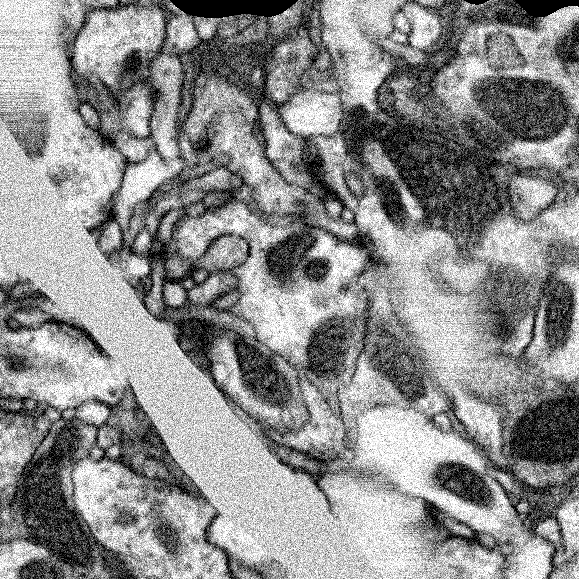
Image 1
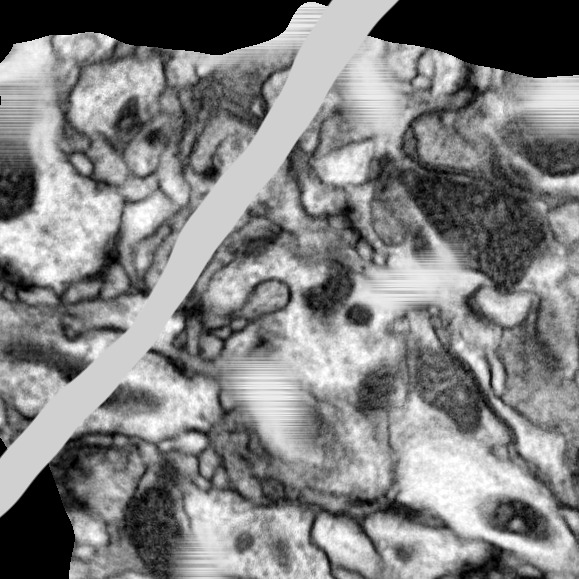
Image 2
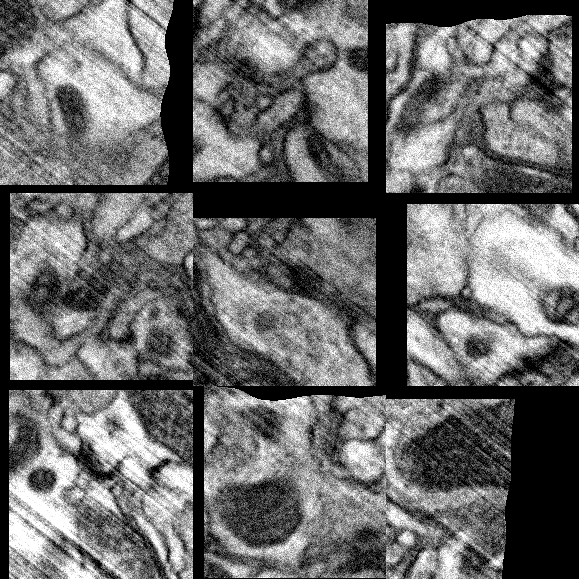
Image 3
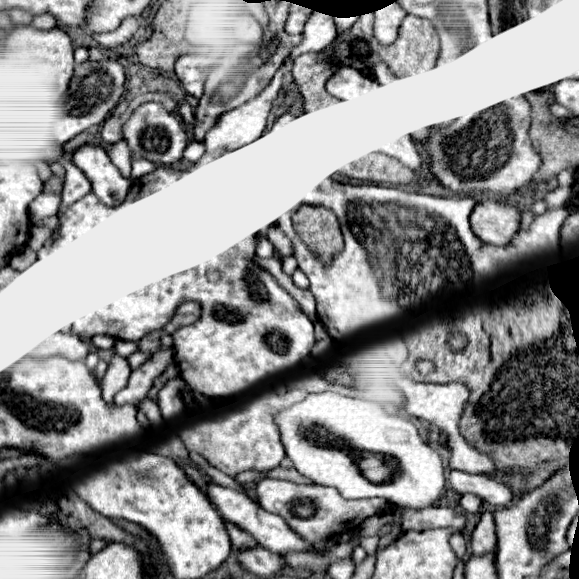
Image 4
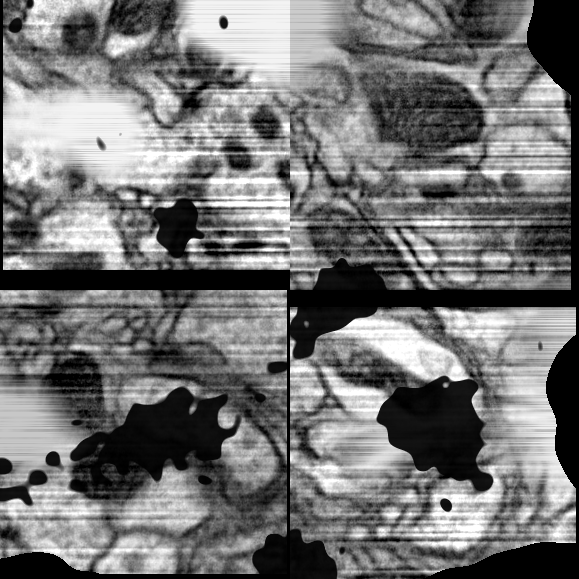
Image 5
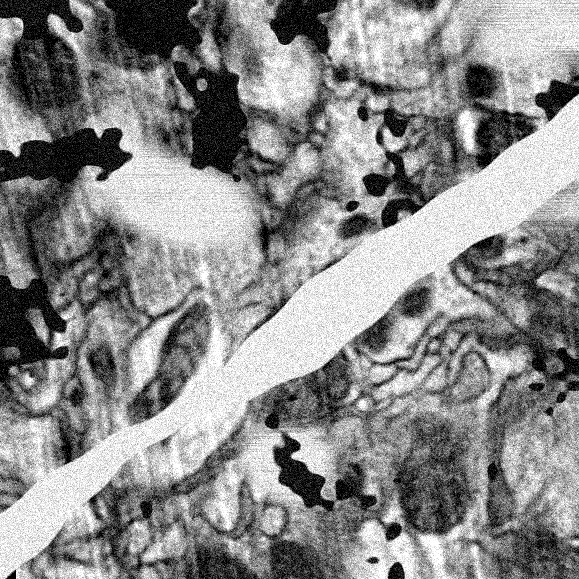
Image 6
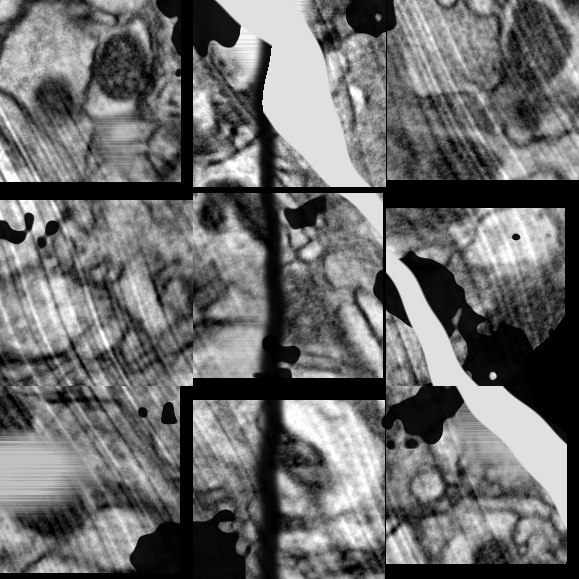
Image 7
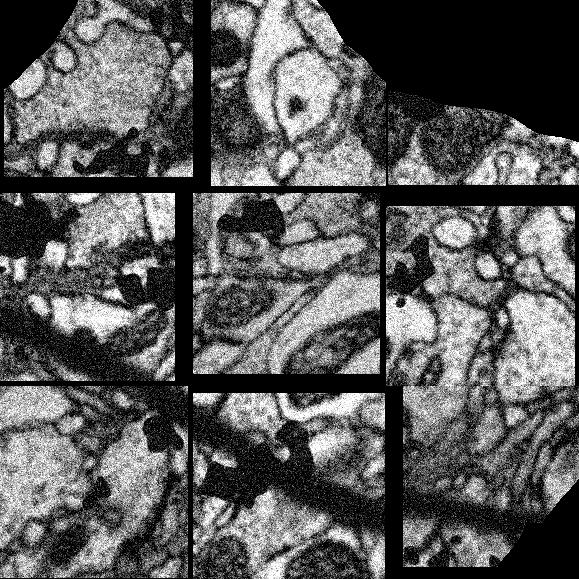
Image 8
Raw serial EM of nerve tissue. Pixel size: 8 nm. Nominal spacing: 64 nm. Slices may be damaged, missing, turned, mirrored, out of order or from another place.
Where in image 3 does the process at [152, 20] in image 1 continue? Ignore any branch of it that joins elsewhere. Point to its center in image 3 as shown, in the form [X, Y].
[45, 245]

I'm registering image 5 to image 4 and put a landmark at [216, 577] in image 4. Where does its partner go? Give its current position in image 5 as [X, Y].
[268, 496]

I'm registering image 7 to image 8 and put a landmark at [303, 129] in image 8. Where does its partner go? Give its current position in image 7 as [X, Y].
[477, 250]

